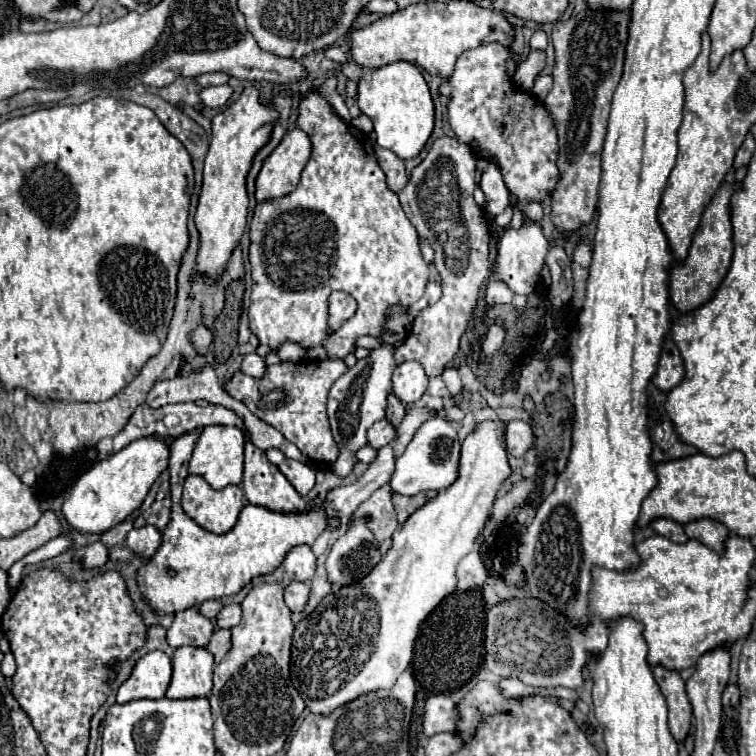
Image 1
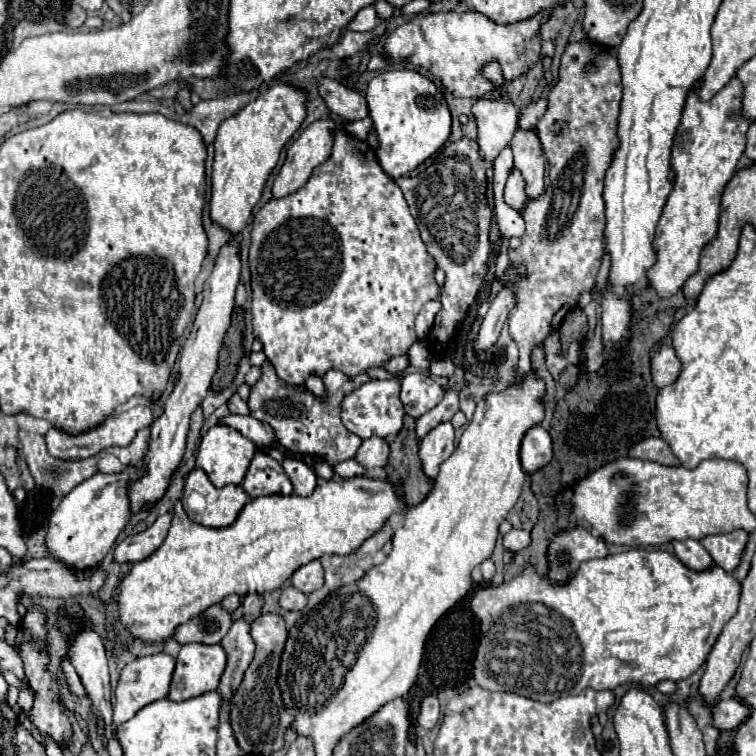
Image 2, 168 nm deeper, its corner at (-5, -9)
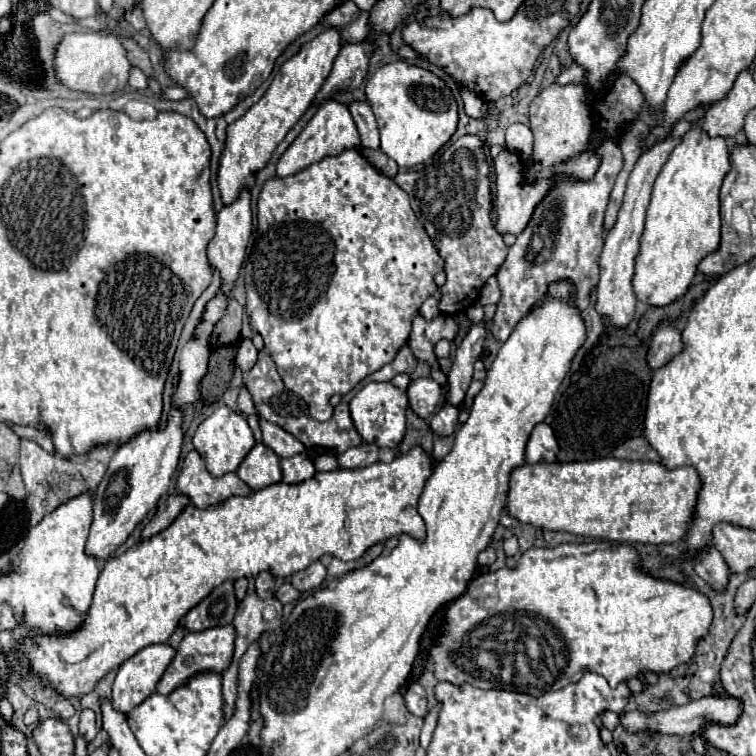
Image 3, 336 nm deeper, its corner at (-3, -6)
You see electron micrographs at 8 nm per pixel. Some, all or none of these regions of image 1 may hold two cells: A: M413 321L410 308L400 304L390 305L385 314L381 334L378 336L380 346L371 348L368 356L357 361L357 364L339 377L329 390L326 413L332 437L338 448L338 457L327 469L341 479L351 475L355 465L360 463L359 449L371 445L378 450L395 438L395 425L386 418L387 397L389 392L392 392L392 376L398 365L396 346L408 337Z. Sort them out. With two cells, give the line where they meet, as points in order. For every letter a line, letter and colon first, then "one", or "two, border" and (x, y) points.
A: two, border (385, 418), (377, 420), (366, 431), (368, 444)

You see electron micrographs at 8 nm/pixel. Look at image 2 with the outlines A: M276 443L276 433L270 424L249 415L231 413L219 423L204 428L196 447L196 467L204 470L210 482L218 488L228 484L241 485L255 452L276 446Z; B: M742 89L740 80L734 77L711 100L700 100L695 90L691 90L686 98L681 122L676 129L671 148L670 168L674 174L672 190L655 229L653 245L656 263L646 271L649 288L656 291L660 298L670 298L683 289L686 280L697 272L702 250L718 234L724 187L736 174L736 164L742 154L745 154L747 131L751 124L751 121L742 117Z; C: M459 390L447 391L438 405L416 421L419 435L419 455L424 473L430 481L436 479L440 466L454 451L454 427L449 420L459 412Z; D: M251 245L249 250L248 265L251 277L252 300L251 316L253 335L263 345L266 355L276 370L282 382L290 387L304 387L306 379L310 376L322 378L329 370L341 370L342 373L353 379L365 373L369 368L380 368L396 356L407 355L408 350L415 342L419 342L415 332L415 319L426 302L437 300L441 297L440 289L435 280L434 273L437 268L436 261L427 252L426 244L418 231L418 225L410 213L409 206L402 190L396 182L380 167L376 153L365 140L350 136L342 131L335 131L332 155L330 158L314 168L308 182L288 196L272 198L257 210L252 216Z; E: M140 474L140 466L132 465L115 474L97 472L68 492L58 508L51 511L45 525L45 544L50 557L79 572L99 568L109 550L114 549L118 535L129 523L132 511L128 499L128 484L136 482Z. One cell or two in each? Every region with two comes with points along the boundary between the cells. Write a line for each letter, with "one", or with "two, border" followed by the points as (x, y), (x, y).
A: two, border (219, 423), (222, 422), (234, 427), (259, 448)
B: one
C: two, border (448, 421), (436, 424), (421, 439)
D: one
E: one

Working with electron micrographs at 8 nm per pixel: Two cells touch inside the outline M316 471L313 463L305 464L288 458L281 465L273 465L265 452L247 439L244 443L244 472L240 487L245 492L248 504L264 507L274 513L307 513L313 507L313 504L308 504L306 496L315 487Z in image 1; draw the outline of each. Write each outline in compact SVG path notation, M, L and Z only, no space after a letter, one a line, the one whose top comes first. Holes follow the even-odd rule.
M246 440L244 443L244 472L240 487L245 492L248 504L264 507L274 513L307 513L311 511L313 504L308 504L306 498L301 497L299 493L289 483L283 473L279 471L278 466L273 465L267 459L265 452Z
M285 458L285 462L278 465L278 469L303 498L306 498L307 494L315 487L317 467L313 463L305 464Z

